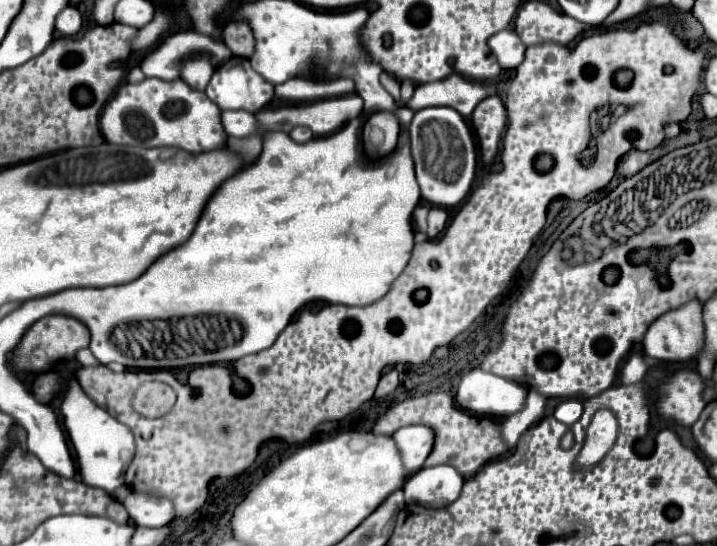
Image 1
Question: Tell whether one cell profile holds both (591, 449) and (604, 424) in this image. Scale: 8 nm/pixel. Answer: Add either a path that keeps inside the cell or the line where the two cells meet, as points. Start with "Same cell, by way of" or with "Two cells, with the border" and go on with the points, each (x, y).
Same cell, by way of (607, 436), (609, 427)

